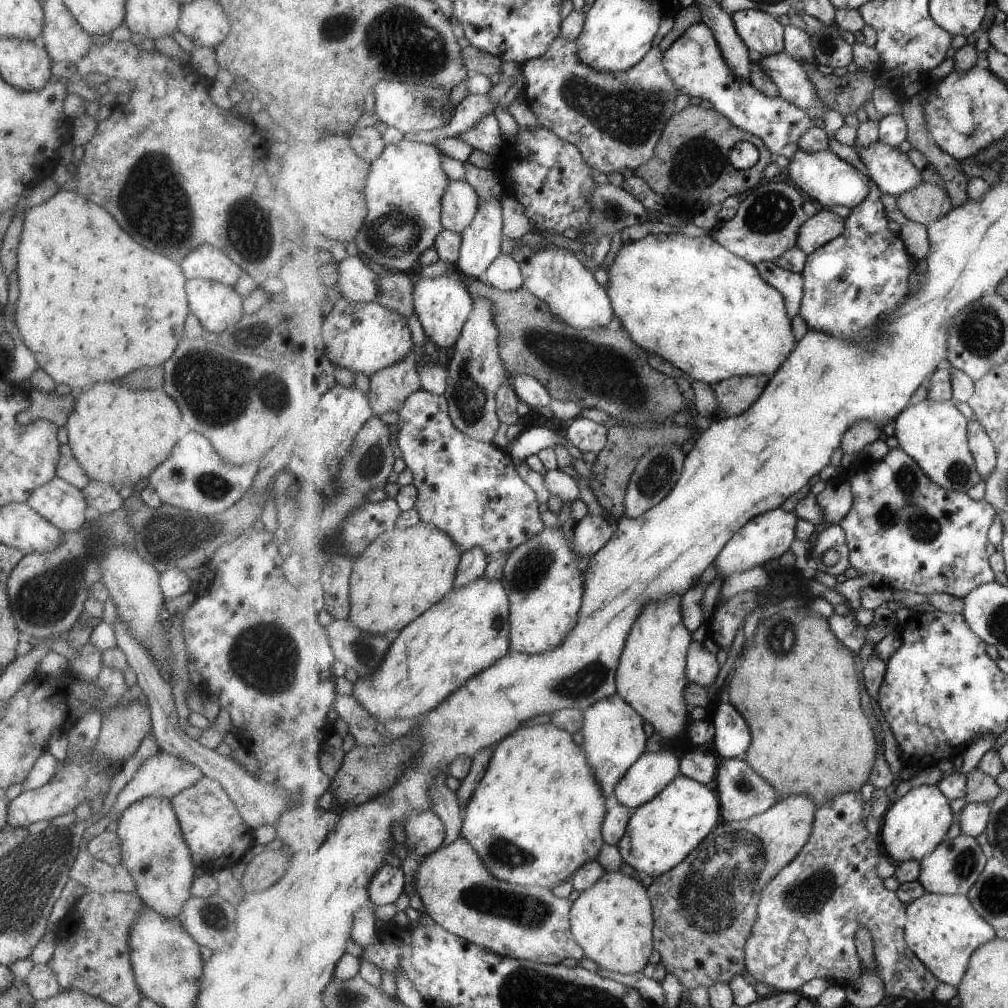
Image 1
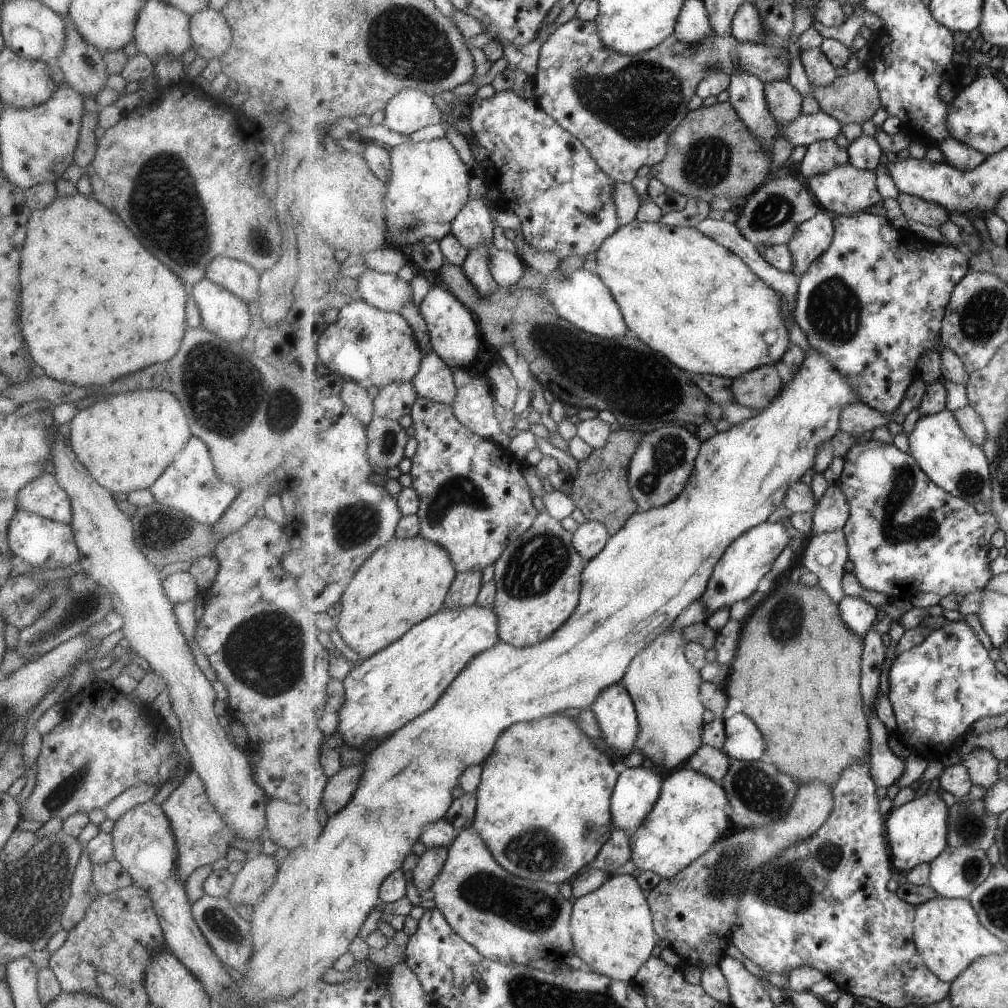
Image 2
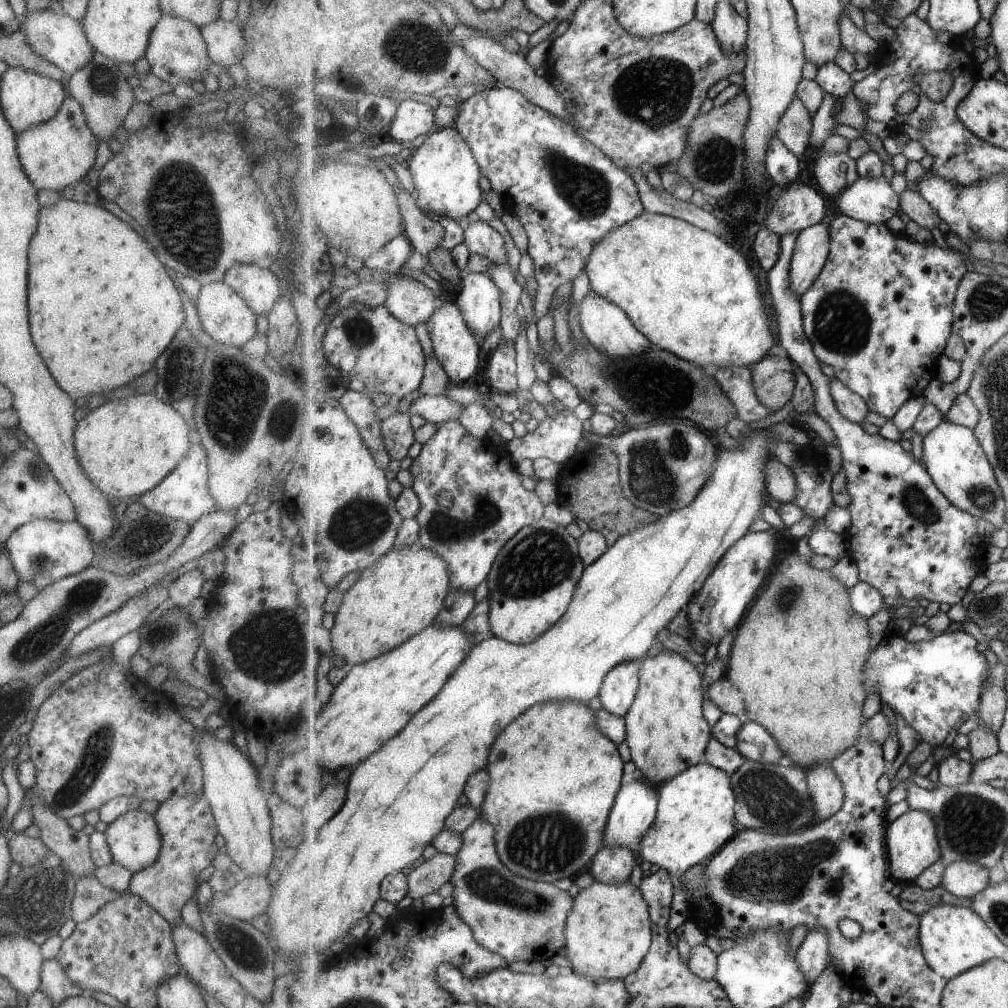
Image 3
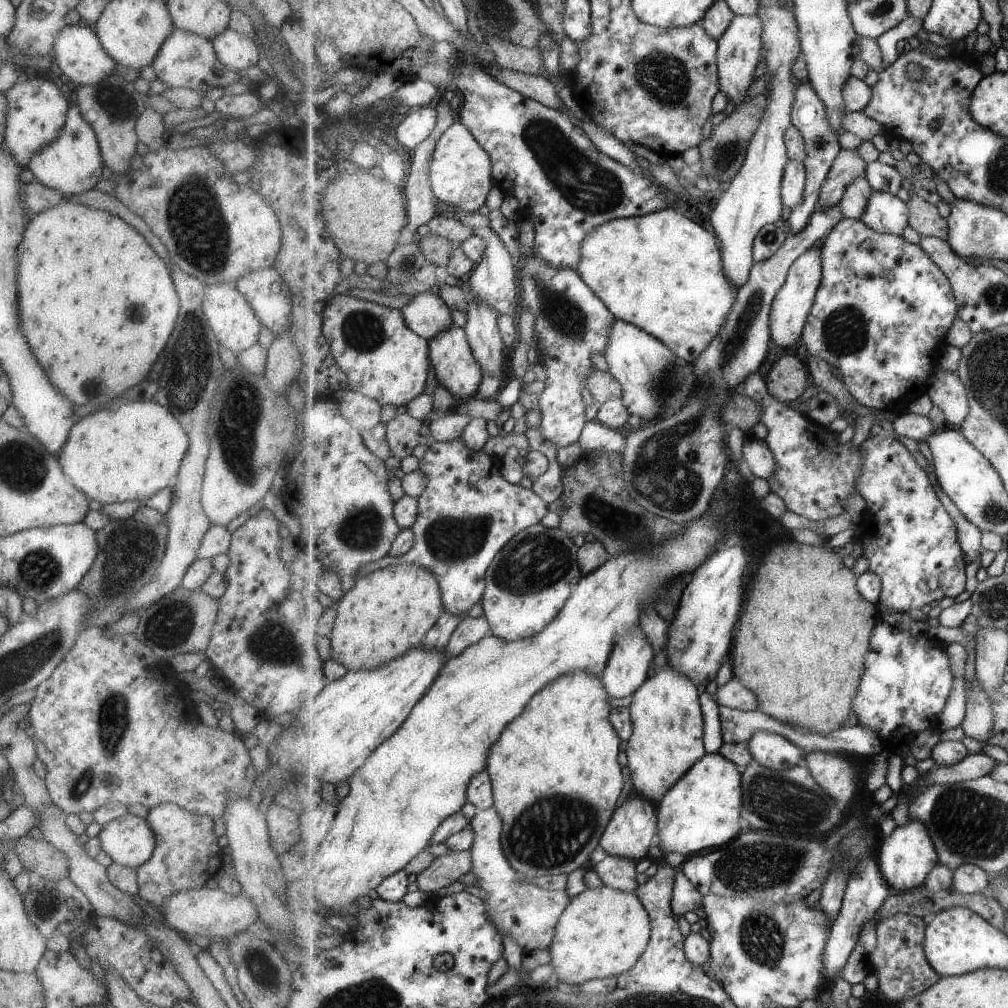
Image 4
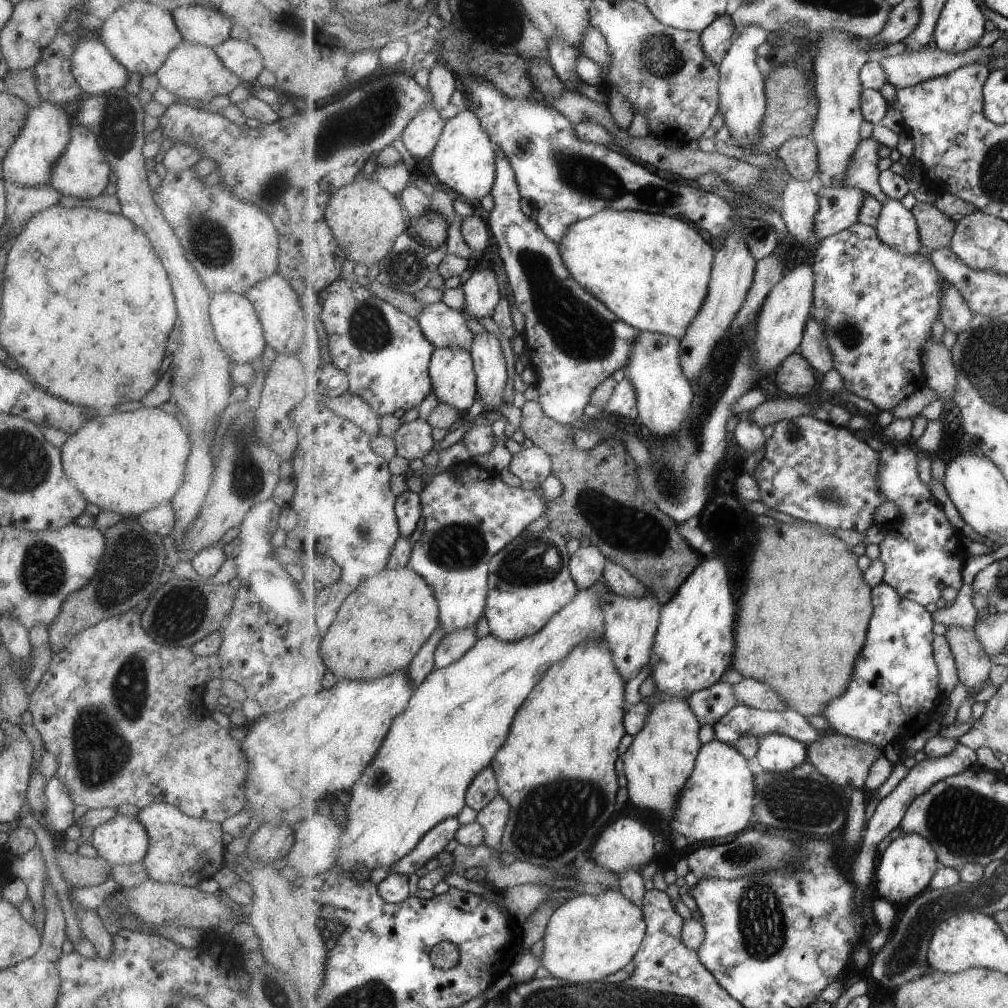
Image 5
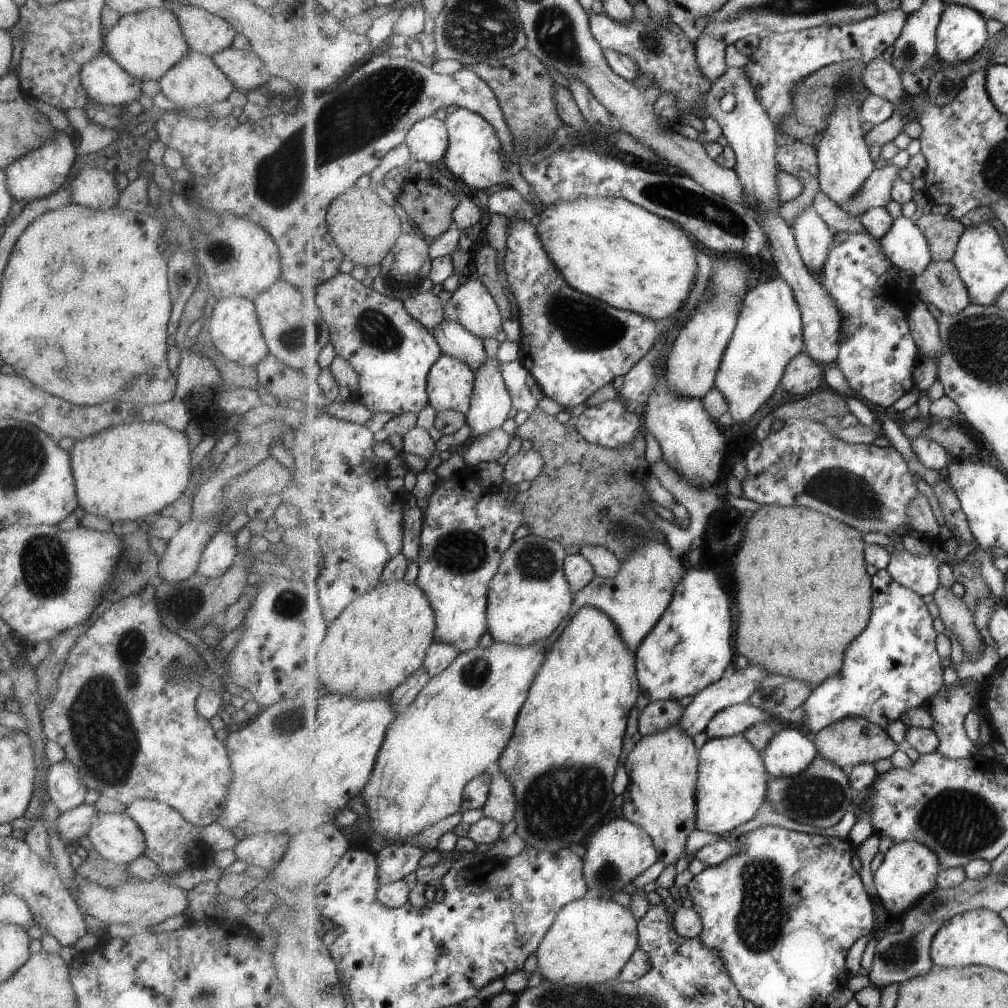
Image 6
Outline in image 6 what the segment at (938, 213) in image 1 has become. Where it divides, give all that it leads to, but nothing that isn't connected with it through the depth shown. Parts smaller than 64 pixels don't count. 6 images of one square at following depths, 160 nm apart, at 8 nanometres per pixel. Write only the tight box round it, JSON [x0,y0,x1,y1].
[917,213,966,261]

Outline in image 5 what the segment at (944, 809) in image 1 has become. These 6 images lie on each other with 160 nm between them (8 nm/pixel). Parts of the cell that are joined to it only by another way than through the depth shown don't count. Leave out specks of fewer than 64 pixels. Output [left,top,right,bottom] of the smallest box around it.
[875,834,941,902]

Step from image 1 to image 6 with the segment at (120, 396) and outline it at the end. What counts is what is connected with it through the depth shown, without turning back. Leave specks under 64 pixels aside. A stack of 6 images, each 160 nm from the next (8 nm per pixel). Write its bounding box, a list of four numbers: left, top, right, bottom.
[68,421,192,523]

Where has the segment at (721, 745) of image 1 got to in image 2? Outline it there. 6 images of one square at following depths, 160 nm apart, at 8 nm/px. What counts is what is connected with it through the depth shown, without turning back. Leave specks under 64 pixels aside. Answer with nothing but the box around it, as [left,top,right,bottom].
[723,712,767,762]

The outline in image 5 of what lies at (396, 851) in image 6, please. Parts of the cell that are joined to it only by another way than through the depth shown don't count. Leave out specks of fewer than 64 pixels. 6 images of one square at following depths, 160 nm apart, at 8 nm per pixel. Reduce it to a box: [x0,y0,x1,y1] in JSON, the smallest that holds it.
[389,816,462,874]

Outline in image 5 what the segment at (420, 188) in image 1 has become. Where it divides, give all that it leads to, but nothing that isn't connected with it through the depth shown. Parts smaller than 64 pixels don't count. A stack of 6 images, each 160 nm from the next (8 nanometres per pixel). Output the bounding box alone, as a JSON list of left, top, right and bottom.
[429,107,497,200]

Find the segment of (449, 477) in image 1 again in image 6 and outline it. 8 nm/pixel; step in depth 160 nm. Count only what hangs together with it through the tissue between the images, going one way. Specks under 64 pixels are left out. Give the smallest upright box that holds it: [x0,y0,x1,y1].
[417,476,524,653]

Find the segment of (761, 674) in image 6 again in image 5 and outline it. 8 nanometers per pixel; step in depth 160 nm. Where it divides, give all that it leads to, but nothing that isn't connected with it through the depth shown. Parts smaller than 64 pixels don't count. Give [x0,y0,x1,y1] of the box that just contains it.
[688,681,740,727]

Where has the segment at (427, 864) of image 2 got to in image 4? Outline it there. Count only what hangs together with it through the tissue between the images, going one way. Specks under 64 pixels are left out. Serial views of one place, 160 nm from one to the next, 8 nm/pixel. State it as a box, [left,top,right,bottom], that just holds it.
[417,850,472,897]

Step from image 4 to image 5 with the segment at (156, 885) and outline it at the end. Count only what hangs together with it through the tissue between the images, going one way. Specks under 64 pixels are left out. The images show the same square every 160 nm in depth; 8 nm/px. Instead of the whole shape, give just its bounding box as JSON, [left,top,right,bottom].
[135,803,224,887]

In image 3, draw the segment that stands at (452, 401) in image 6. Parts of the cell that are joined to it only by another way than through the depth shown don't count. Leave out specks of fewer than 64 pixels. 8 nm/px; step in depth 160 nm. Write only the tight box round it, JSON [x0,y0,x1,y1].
[427,300,481,384]

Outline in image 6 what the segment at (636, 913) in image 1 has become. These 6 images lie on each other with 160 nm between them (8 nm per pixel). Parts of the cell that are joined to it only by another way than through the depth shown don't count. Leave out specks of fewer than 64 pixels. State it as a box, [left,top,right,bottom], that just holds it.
[536,896,640,985]

